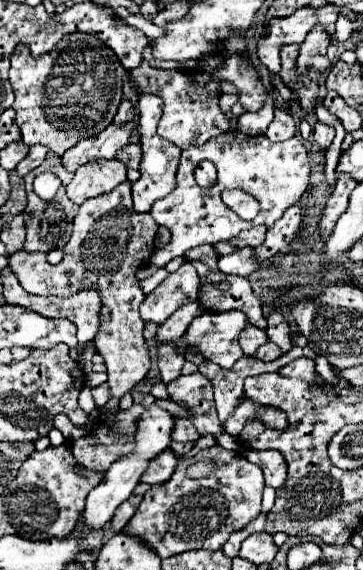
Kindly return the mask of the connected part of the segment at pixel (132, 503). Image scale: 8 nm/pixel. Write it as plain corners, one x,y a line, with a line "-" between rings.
131,495
125,503
119,505
119,509
115,511
115,517
111,519
111,529
113,529
115,533
121,533
121,529
129,523
129,519
131,519
133,513
137,511
137,507
139,507
142,498
143,497
139,495

